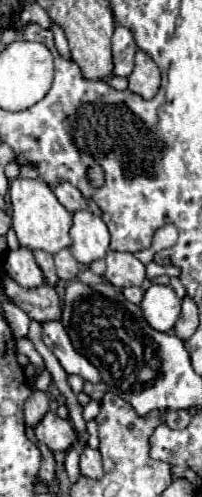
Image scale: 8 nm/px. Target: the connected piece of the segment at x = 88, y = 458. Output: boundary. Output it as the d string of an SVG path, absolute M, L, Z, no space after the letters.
M86 446L82 450L82 454L80 454L80 472L82 472L82 476L92 478L92 480L100 480L104 476L102 460L100 460L98 450L92 450L90 446Z

